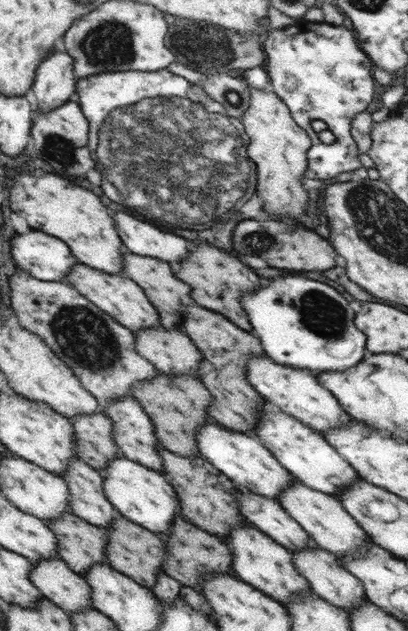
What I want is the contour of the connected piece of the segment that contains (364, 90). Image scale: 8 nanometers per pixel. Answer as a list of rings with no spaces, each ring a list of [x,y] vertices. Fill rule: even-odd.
[[[303,19],[282,30],[273,29],[262,38],[262,50],[266,55],[263,68],[268,73],[272,91],[285,102],[295,123],[311,138],[308,166],[304,171],[304,177],[299,179],[305,190],[320,189],[325,185],[323,180],[337,177],[339,173],[345,171],[351,172],[362,166],[356,141],[350,132],[351,120],[357,113],[365,111],[373,101],[375,79],[371,58],[358,46],[356,39],[353,32],[343,26],[337,27],[325,22],[309,23]],[[315,119],[325,121],[328,130],[335,135],[334,142],[325,144],[319,140],[318,133],[311,128],[311,121]]]

